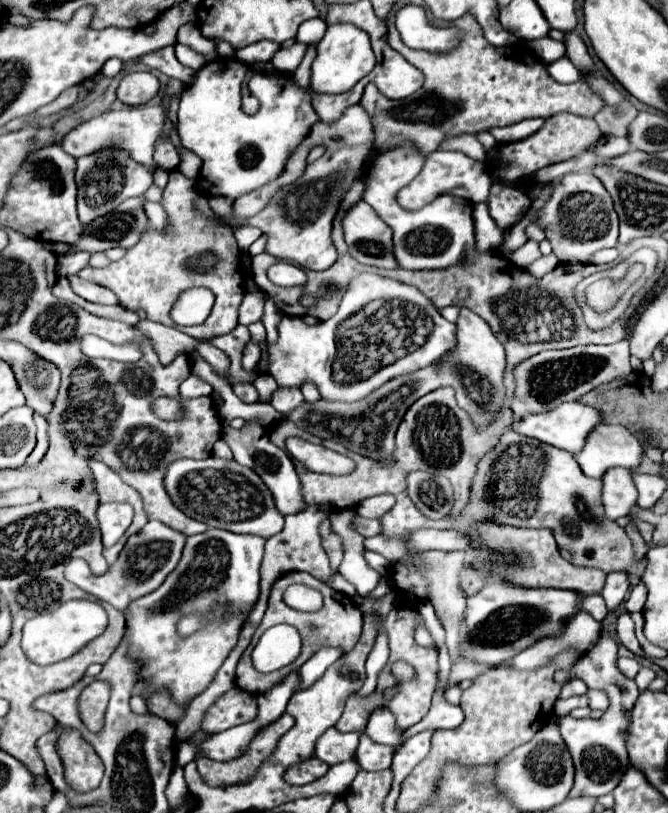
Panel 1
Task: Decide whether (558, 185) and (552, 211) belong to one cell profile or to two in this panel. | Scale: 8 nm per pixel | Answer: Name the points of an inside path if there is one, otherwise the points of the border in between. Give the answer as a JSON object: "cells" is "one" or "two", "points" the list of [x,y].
{"cells":"one","points":[[558,198]]}

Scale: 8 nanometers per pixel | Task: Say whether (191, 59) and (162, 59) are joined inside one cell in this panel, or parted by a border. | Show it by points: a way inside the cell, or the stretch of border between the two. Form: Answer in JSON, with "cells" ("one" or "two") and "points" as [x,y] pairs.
{"cells":"two","points":[[174,47],[177,60],[179,60],[179,62],[181,62],[181,64],[184,64],[187,68],[191,68],[191,70],[194,70],[196,73]]}

